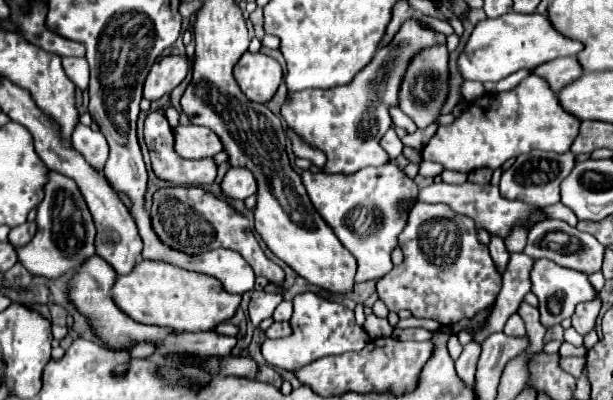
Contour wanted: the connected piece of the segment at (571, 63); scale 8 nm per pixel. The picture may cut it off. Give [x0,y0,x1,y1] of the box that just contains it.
[532,57,584,91]

